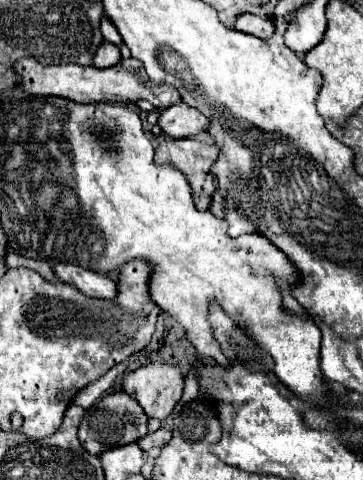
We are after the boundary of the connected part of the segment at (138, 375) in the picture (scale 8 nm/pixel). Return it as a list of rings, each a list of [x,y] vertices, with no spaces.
[[[148,364],[126,372],[122,376],[122,388],[140,402],[148,418],[166,420],[182,398],[184,380],[176,366]]]

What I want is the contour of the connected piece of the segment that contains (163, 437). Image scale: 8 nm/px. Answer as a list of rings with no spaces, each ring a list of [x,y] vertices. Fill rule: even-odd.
[[[160,428],[160,430],[156,430],[154,434],[148,434],[148,436],[140,438],[138,442],[142,444],[140,448],[142,448],[142,450],[144,450],[148,456],[158,458],[158,454],[160,454],[162,446],[164,446],[168,440],[170,440],[170,432],[168,432],[166,428]]]

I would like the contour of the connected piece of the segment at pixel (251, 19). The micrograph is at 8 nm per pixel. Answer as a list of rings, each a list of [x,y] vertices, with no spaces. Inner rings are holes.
[[[244,14],[244,16],[238,16],[238,20],[236,20],[236,30],[266,40],[266,38],[270,38],[270,36],[274,34],[274,20],[264,20],[264,18],[260,18],[260,16]]]

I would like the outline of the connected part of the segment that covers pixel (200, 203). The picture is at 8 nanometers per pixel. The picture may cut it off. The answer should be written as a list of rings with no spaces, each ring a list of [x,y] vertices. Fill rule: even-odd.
[[[162,138],[154,154],[156,164],[170,164],[184,172],[194,194],[194,204],[202,212],[210,208],[210,198],[216,192],[214,176],[210,172],[216,158],[216,146],[206,146],[194,138]]]

